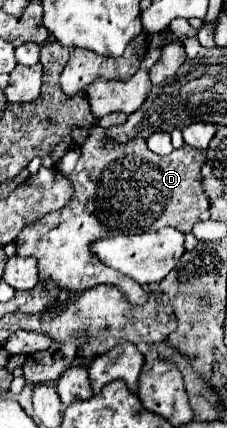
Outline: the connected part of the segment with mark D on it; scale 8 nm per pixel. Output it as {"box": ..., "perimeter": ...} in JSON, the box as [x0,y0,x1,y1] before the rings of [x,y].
{"box":[16,125,210,305],"perimeter":[[[98,125],[86,137],[80,153],[74,171],[68,175],[74,187],[72,203],[24,227],[16,239],[18,255],[36,257],[40,279],[56,279],[62,289],[84,291],[100,283],[110,283],[122,291],[128,303],[144,305],[150,291],[126,275],[112,273],[112,269],[98,261],[90,245],[96,239],[136,235],[160,227],[176,227],[182,233],[190,233],[196,221],[210,219],[208,197],[200,185],[204,151],[186,145],[186,151],[172,151],[162,157],[146,147],[146,139],[136,137],[128,143],[118,143],[106,137]]]}

